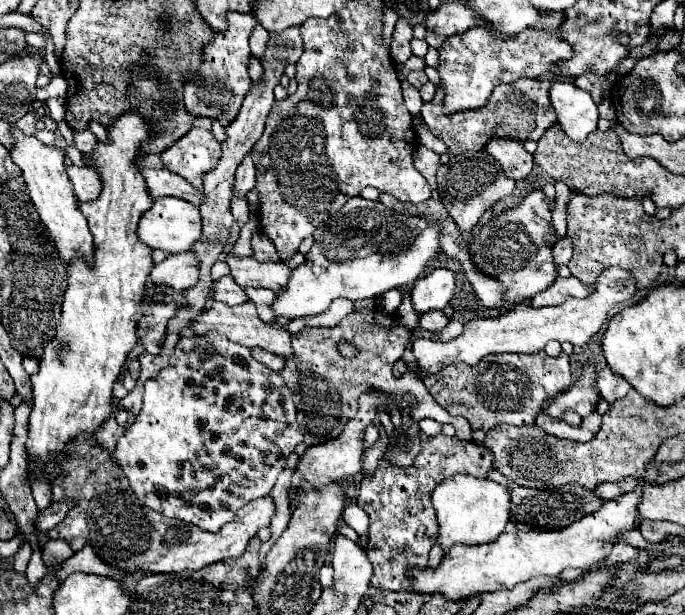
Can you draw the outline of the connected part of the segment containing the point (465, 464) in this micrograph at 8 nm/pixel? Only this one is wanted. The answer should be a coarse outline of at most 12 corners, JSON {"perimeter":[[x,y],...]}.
{"perimeter":[[422,434],[418,460],[380,460],[358,506],[370,516],[378,590],[410,590],[438,522],[432,490],[446,476],[486,478],[492,452]]}

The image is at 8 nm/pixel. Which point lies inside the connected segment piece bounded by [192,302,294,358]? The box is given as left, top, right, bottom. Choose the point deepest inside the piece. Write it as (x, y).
(241, 324)

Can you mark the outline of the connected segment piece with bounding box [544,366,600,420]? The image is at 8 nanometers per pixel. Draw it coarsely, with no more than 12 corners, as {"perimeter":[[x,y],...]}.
{"perimeter":[[594,368],[556,396],[544,412],[556,420],[568,410],[584,418],[596,408],[600,394]]}

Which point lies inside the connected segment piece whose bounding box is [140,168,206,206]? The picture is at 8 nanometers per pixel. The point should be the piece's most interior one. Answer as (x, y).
(162, 182)

